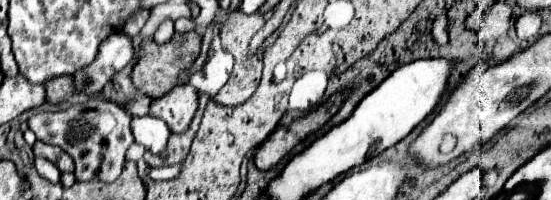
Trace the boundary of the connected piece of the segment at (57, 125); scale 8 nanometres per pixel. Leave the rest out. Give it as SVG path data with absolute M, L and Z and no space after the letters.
M90 99L84 105L72 105L66 111L36 113L28 119L28 127L40 141L62 147L74 159L76 181L88 181L92 177L116 181L124 169L126 151L134 143L130 121L132 115L124 111L124 107L104 99Z

